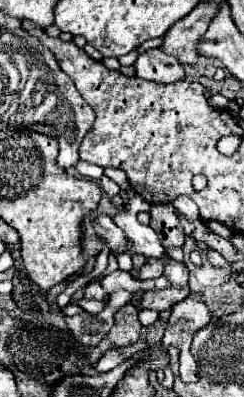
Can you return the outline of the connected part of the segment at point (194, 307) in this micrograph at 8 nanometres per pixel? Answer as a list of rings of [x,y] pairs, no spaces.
[[[189,294],[183,302],[177,302],[171,308],[171,318],[163,336],[163,350],[167,352],[169,346],[177,346],[181,352],[189,352],[193,334],[209,322],[211,316],[207,306],[203,304],[203,298],[199,294]]]

